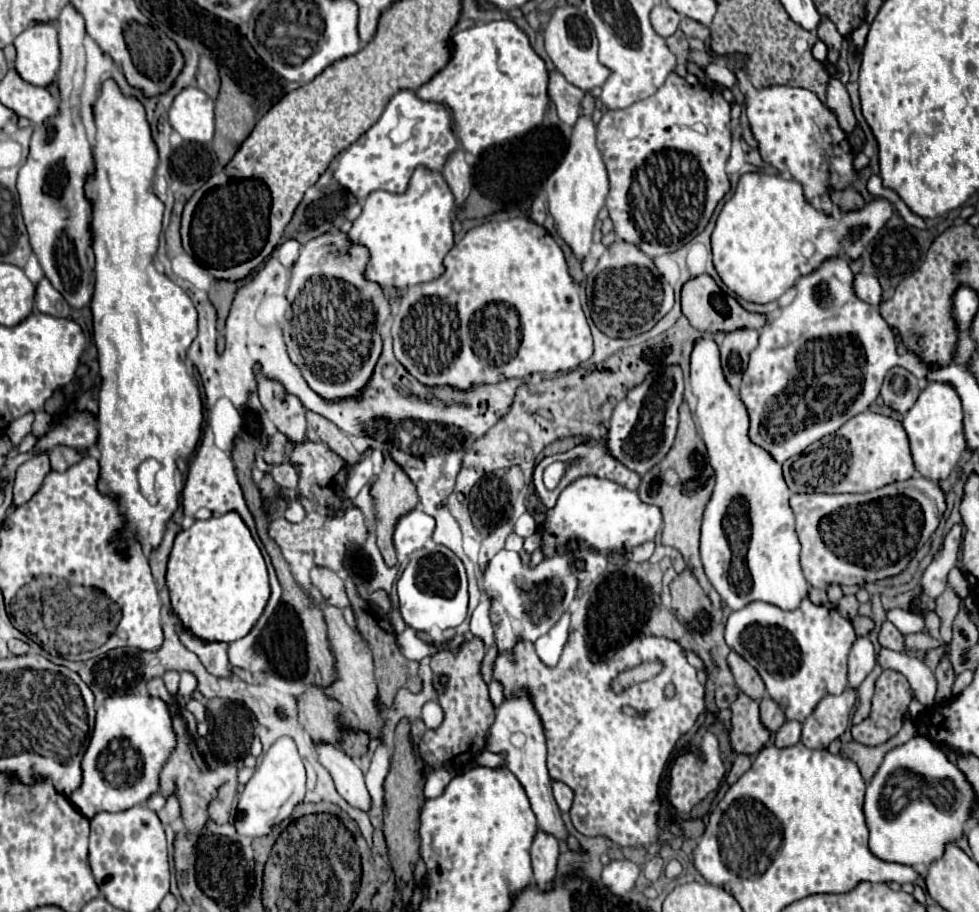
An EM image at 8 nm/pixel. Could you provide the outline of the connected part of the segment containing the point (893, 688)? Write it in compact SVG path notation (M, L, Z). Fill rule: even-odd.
M883 671L879 675L877 683L875 683L871 715L863 723L853 725L853 739L857 743L869 745L869 747L875 747L875 745L885 743L887 739L891 739L903 725L903 715L905 715L905 711L909 707L909 701L911 701L911 689L909 689L907 679L897 671Z

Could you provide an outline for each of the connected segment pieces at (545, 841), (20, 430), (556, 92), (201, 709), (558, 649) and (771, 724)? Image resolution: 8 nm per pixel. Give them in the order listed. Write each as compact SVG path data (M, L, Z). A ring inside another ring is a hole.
M539 829L531 845L531 861L533 861L535 881L541 889L551 887L557 869L557 857L559 857L559 845L555 835Z
M27 413L27 415L23 415L23 417L19 417L11 423L11 443L13 443L13 447L19 447L21 439L31 433L31 425L33 425L33 413Z
M553 71L549 75L549 97L557 107L559 119L563 123L567 123L569 127L573 127L579 119L579 109L581 109L581 99L583 99L583 91L573 87L571 83L565 81L565 77L559 71Z
M191 697L186 704L186 708L195 716L198 722L206 721L207 710L203 703Z
M565 613L547 635L535 641L535 651L547 667L555 667L559 663L567 637L569 637L569 613Z
M765 695L761 699L761 723L769 729L769 731L777 731L783 723L785 723L785 711L779 703L775 703L769 695Z

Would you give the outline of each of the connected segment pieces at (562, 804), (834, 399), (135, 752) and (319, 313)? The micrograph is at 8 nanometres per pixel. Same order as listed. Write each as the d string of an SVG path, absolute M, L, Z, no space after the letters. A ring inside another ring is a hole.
M551 781L551 785L553 785L553 795L555 795L555 801L557 801L559 809L567 813L571 809L571 803L573 803L573 791L571 791L571 787L567 787L561 781Z
M843 259L825 261L815 273L797 281L797 297L793 303L783 307L781 315L765 323L759 331L759 345L743 373L739 393L751 417L751 441L767 449L779 463L803 453L821 437L835 433L853 415L867 411L879 397L879 387L891 367L905 367L915 377L927 375L927 365L917 355L899 355L891 327L875 307L855 295L853 279L855 275ZM797 371L805 371L809 381L797 381ZM795 389L803 391L803 395L795 395Z
M112 695L97 709L97 721L91 743L83 755L83 783L69 797L71 803L93 819L101 811L127 811L147 803L151 795L161 791L159 773L171 751L177 747L173 715L167 703L151 695Z
M335 229L305 243L291 271L287 299L293 301L293 315L283 323L287 351L309 387L329 401L357 395L381 355L377 327L387 321L391 307L381 287L363 279L367 259L365 247L351 245Z

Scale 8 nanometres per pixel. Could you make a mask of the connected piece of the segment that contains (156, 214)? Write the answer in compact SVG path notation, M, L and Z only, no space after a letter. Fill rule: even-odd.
M105 81L103 83L103 89L101 89L101 95L95 103L95 125L97 125L97 145L95 145L95 163L97 163L97 171L95 175L87 181L85 185L85 191L87 191L87 197L93 201L93 251L95 251L95 259L97 259L97 265L95 265L95 293L93 293L93 301L91 301L91 312L93 321L93 335L95 335L95 345L97 345L97 351L99 351L99 373L101 373L101 391L99 391L99 441L97 441L97 447L101 451L101 457L99 457L99 463L101 463L101 477L99 477L99 491L103 493L111 493L117 497L117 501L121 503L123 511L125 511L125 519L131 523L131 527L135 529L135 535L141 539L141 543L151 543L151 547L157 547L161 543L161 537L163 537L163 531L165 531L165 523L171 519L171 515L175 513L177 505L179 505L179 483L175 483L175 467L177 467L177 459L187 459L193 451L195 451L195 445L199 441L199 435L201 435L201 421L203 421L203 405L201 405L201 395L199 395L199 389L195 387L191 375L187 373L185 369L185 357L187 357L187 349L191 347L193 339L197 337L197 311L189 299L189 295L179 287L175 285L171 279L167 279L165 273L157 273L157 269L153 267L153 253L157 251L159 247L159 235L161 235L161 219L163 219L163 203L149 191L151 187L151 179L153 179L153 173L155 173L155 167L159 163L159 157L157 157L157 147L151 139L151 129L147 125L147 119L145 119L145 109L143 105L137 101L137 99L131 99L131 97L125 97L121 95L119 87L113 83L113 81ZM145 459L157 459L161 465L163 465L163 471L161 471L161 477L157 479L155 483L155 489L157 489L157 497L159 497L159 503L153 507L143 495L141 495L141 489L139 489L139 483L137 483L137 467L145 461Z

